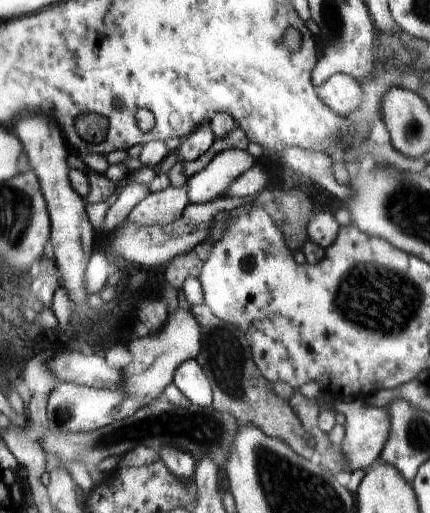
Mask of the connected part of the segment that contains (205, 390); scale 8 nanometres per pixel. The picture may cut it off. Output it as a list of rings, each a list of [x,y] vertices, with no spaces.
[[[196,359],[188,360],[178,368],[173,383],[194,405],[211,408],[212,388]]]

